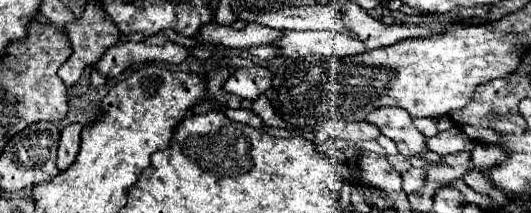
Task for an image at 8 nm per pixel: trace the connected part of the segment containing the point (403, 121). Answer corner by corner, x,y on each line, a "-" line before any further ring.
381,108
381,110
373,110
373,114
367,114
365,118
367,122
373,122
375,126
379,126
381,134
389,136
391,140
395,140
399,152
405,158
413,158
413,156
421,156
427,154
427,136
423,136
415,126
413,126
413,118
409,116
407,110
401,108

